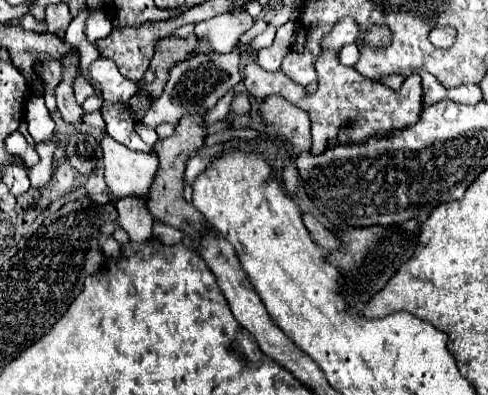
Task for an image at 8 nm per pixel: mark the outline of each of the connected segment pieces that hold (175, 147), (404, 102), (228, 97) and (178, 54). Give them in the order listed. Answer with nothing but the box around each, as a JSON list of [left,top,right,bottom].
[[147,116,205,232],[243,18,423,154],[205,90,234,126],[139,36,195,98]]

